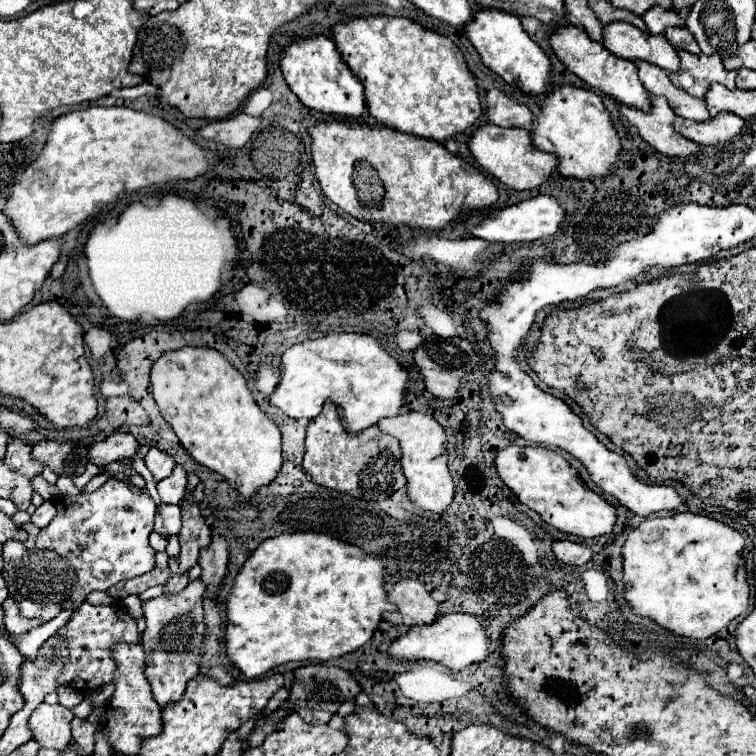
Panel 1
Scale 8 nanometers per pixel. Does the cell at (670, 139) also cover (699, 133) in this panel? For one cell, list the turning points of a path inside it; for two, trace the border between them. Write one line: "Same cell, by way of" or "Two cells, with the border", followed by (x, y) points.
Two cells, with the border (675, 115), (674, 128), (676, 132), (679, 132), (688, 140), (692, 140), (692, 142), (700, 146)

